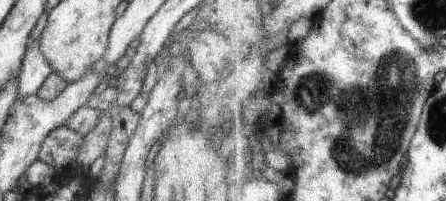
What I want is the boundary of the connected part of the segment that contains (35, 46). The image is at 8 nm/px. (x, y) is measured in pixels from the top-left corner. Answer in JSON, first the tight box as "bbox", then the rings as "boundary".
{"bbox":[17,41,52,100],"boundary":[[[32,41],[32,44],[27,47],[23,62],[21,65],[21,72],[18,77],[17,99],[21,100],[23,97],[37,95],[39,87],[44,83],[44,80],[52,73],[52,68],[46,58],[40,51],[41,41]]]}

